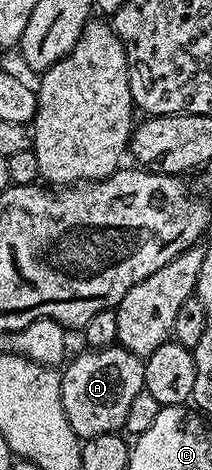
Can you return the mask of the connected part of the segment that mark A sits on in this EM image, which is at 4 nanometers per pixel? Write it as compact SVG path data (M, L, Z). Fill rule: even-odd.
M119 343L105 349L85 348L83 352L69 360L60 373L62 411L66 411L70 427L81 439L120 433L131 401L144 390L145 358L126 351Z

